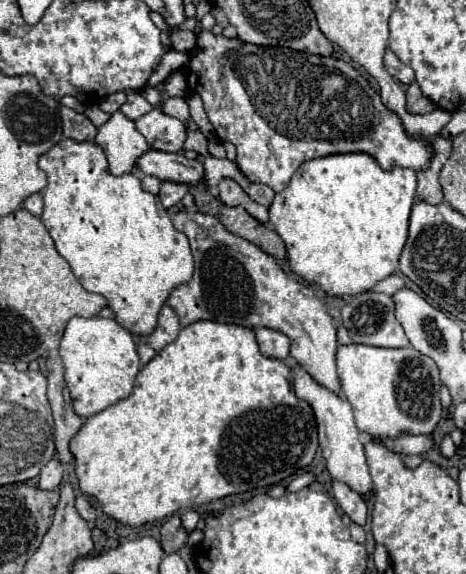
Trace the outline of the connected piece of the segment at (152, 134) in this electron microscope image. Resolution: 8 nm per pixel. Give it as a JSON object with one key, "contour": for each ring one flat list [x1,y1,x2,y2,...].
{"contour":[[155,106,143,118,135,120,135,126,153,150,179,152,187,140,185,124,173,116,167,116,159,106]]}

